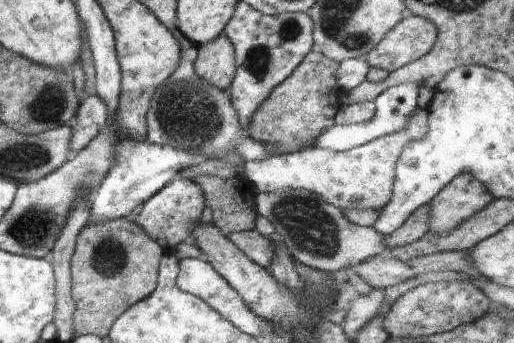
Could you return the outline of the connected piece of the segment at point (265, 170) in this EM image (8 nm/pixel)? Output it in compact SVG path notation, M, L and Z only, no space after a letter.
M420 108L410 119L406 129L379 137L348 151L335 152L310 147L297 152L273 155L266 161L247 161L242 163L244 176L255 185L258 192L272 193L272 191L296 189L300 192L318 193L341 211L347 209L380 211L392 199L396 163L402 149L408 143L426 137L427 119L427 110Z

